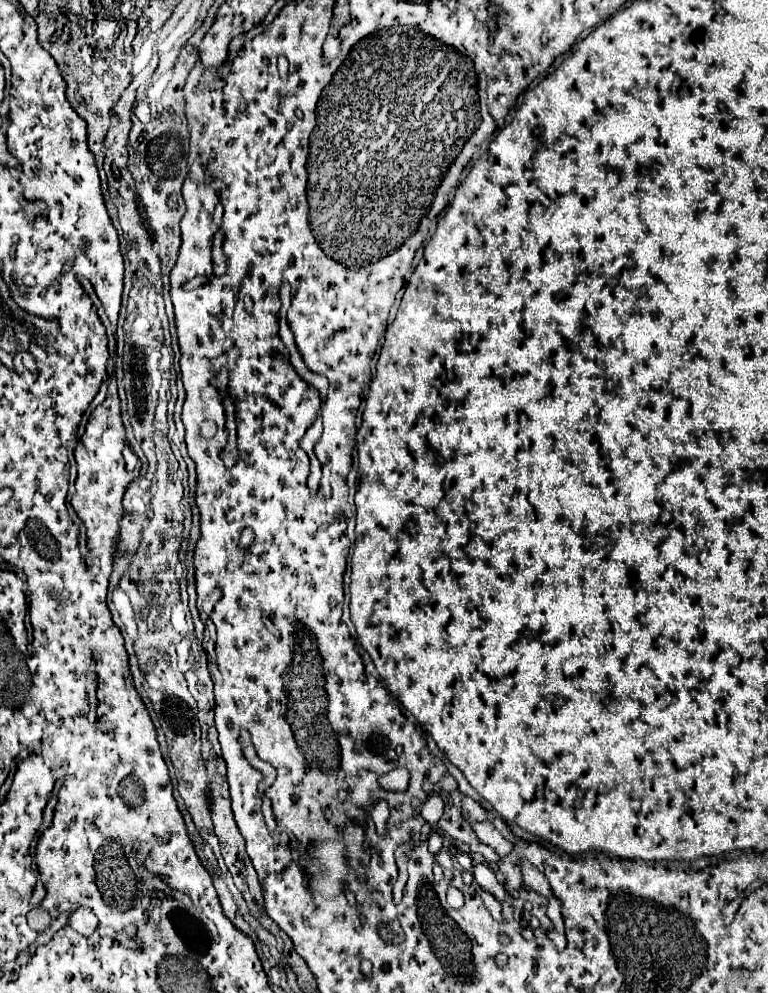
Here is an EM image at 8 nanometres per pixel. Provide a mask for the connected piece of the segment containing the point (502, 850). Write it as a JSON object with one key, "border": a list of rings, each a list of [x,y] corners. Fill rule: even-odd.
{"border":[[[469,820],[469,826],[477,834],[477,838],[483,844],[491,846],[499,856],[505,856],[505,854],[509,854],[513,850],[513,844],[509,840],[505,840],[491,822],[475,822],[475,820]]]}

